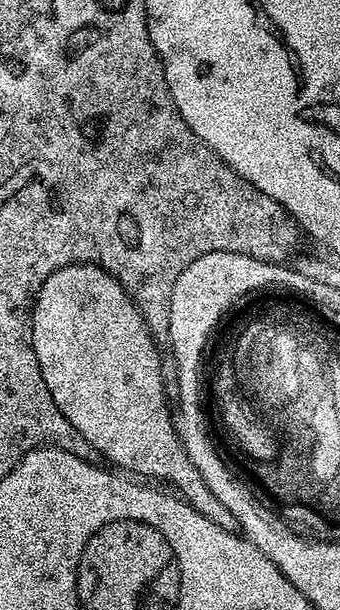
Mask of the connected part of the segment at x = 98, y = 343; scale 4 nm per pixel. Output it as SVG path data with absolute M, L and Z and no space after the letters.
M96 262L63 266L47 277L37 291L37 299L33 302L33 349L43 382L47 382L47 390L51 390L51 398L55 398L55 406L63 410L63 418L67 418L67 422L83 434L98 457L101 455L103 459L110 460L105 462L114 469L162 485L170 484L165 486L179 494L186 504L199 510L203 518L211 518L211 522L223 530L240 533L241 527L239 522L235 522L235 514L231 514L231 510L227 510L227 506L211 494L207 482L199 478L195 462L191 462L181 444L171 396L165 393L165 372L161 369L161 352L156 343L158 341L149 331L133 297Z

